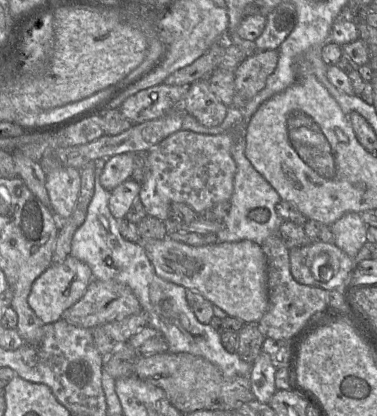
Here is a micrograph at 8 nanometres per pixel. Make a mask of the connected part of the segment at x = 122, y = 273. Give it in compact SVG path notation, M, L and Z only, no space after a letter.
M95 160L94 195L88 206L84 222L75 231L70 255L86 263L91 268L94 279L115 281L128 286L139 300L142 310L147 313L148 326L163 333L167 339L168 352L190 353L203 357L218 366L226 376L248 376L250 381L252 363L243 361L237 353L229 353L222 345L220 334L210 324L202 324L198 321L187 301L187 289L159 277L145 252L143 244L132 243L124 239L120 234L119 220L111 214L108 206L111 192L106 190L100 183L100 174L104 161Z

